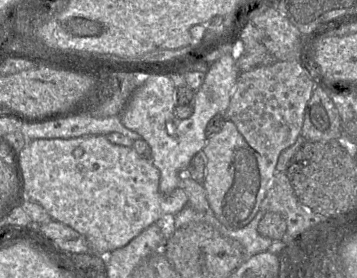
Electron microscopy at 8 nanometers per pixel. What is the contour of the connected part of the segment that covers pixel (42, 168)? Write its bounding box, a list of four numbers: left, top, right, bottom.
[20,135,188,255]

